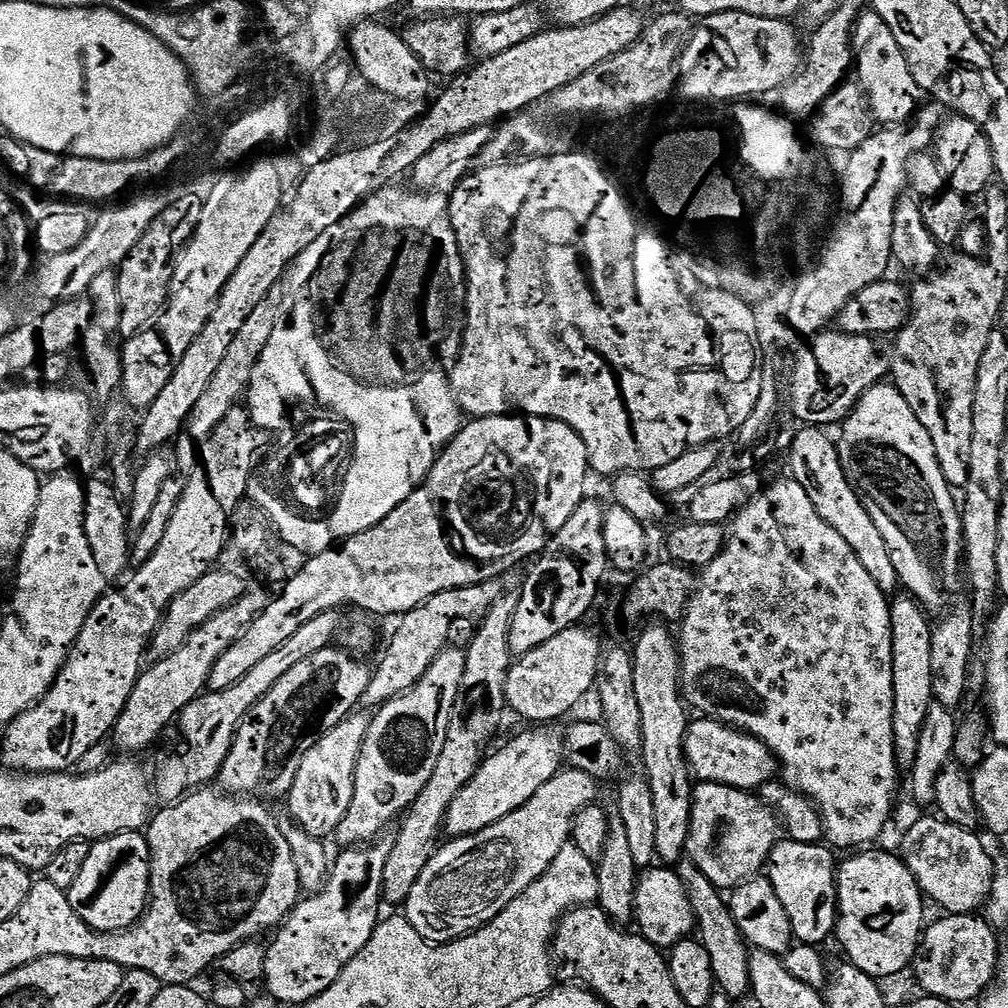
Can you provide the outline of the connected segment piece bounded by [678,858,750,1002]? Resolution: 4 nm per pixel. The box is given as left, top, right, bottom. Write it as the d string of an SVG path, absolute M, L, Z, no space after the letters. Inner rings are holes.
M683 859L678 865L680 880L686 886L686 892L690 898L692 912L696 915L696 928L698 939L704 945L706 954L710 954L710 966L714 966L714 978L717 989L733 1002L739 1002L743 996L750 992L748 982L748 953L749 945L743 934L738 930L734 922L732 912L729 910L721 889L713 886L698 870L698 866L690 859ZM700 932L700 933L699 933Z

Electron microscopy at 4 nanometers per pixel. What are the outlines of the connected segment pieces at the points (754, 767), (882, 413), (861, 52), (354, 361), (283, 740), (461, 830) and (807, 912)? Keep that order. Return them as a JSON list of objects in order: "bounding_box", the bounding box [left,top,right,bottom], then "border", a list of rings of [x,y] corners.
[{"bounding_box":[684,718,778,793],"border":[[[696,718],[689,723],[684,756],[688,760],[688,771],[697,781],[730,786],[743,792],[755,793],[778,776],[776,755],[761,740],[717,720]]]},{"bounding_box":[838,382,964,610],"border":[[[881,382],[874,385],[857,402],[847,420],[843,421],[840,430],[838,447],[840,450],[842,470],[846,474],[850,486],[858,494],[862,506],[866,506],[870,518],[874,518],[874,526],[878,526],[878,531],[882,533],[882,538],[886,538],[886,546],[890,546],[890,558],[894,562],[894,570],[898,570],[898,578],[900,579],[903,591],[911,596],[912,599],[920,601],[925,609],[932,610],[932,607],[936,604],[936,592],[954,591],[956,588],[956,579],[959,576],[961,579],[962,565],[964,563],[964,517],[957,497],[956,500],[952,497],[955,496],[954,490],[948,485],[946,478],[942,474],[942,466],[938,466],[938,454],[934,454],[934,442],[930,442],[930,434],[926,434],[926,426],[922,426],[922,422],[918,422],[914,410],[910,410],[910,402],[906,402],[906,398],[902,398],[902,394],[896,387],[891,383]]]},{"bounding_box":[852,12,924,126],"border":[[[877,12],[861,13],[852,32],[854,72],[862,87],[873,119],[884,126],[900,126],[914,116],[921,105],[924,93],[910,73],[909,62],[898,40]]]},{"bounding_box":[246,186,468,554],"border":[[[400,186],[379,188],[373,196],[367,196],[353,212],[342,218],[342,222],[334,222],[326,234],[302,250],[294,265],[297,272],[293,276],[291,273],[286,280],[287,291],[296,295],[296,305],[292,308],[296,320],[284,318],[276,325],[276,332],[270,342],[266,342],[266,350],[262,350],[258,366],[254,366],[252,382],[246,393],[246,407],[251,412],[253,423],[260,430],[269,427],[269,434],[275,437],[270,448],[262,452],[267,457],[266,470],[256,468],[249,474],[248,492],[260,492],[274,503],[269,506],[266,516],[279,539],[283,543],[285,540],[292,548],[300,548],[304,544],[305,553],[308,554],[325,552],[337,542],[378,526],[382,518],[406,502],[416,487],[424,483],[444,445],[457,436],[462,427],[462,413],[452,393],[451,375],[464,341],[468,276],[464,273],[464,255],[458,246],[452,215],[448,213],[448,196],[439,192],[413,190],[411,187],[396,187]]]},{"bounding_box":[218,646,373,801],"border":[[[333,646],[318,650],[318,654],[282,674],[236,729],[232,749],[220,767],[218,784],[224,787],[221,789],[228,794],[251,794],[265,801],[287,797],[306,754],[310,754],[338,722],[357,711],[363,701],[373,674],[373,669],[364,664],[363,659],[343,647]]]},{"bounding_box":[444,726,566,837],"border":[[[536,726],[533,729],[533,732],[524,732],[509,744],[502,745],[493,756],[492,753],[485,755],[474,778],[470,778],[458,798],[450,802],[450,810],[444,819],[449,837],[481,832],[486,826],[506,818],[506,814],[514,814],[514,810],[526,806],[526,802],[530,802],[530,798],[534,798],[534,794],[538,794],[538,790],[561,771],[566,760],[563,739],[557,733],[555,736],[551,727]]]},{"bounding_box":[766,838,838,946],"border":[[[787,838],[781,839],[774,846],[766,865],[768,881],[774,886],[782,907],[786,910],[786,918],[790,918],[793,937],[799,943],[813,946],[823,945],[823,940],[832,940],[836,931],[836,874],[838,860],[835,860],[833,849],[823,843],[807,844],[794,842]]]}]

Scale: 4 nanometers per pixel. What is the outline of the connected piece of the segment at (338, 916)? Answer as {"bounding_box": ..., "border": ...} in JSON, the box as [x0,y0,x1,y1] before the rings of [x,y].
{"bounding_box":[263,839,392,1006],"border":[[[377,839],[367,846],[352,846],[340,857],[335,857],[331,865],[328,880],[321,892],[301,899],[296,905],[295,912],[280,925],[278,931],[271,937],[272,945],[267,945],[264,953],[263,987],[268,987],[267,995],[274,1000],[280,1000],[285,1006],[292,1004],[307,1005],[308,1001],[323,994],[335,980],[340,977],[342,970],[370,942],[376,925],[382,919],[382,874],[386,871],[386,858],[390,858],[392,840]]]}

